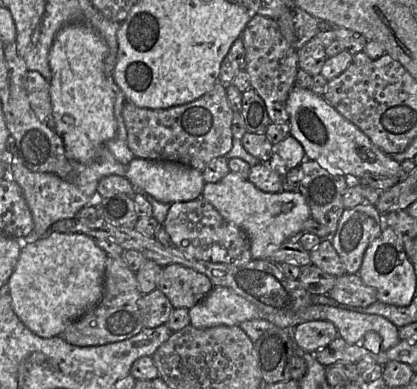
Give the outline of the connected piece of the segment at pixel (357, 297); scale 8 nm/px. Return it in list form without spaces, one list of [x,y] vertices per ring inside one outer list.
[[[357,274],[337,277],[327,296],[341,305],[352,307],[368,307],[378,301],[375,291],[366,286]]]

